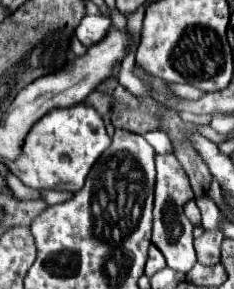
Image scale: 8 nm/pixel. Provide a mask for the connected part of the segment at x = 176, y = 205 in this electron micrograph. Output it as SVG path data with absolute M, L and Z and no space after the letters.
M172 153L156 155L156 199L154 199L154 227L152 227L152 243L162 251L170 269L188 273L196 263L192 223L184 215L184 205L194 199L194 191L190 187L190 179L182 169L180 161Z

